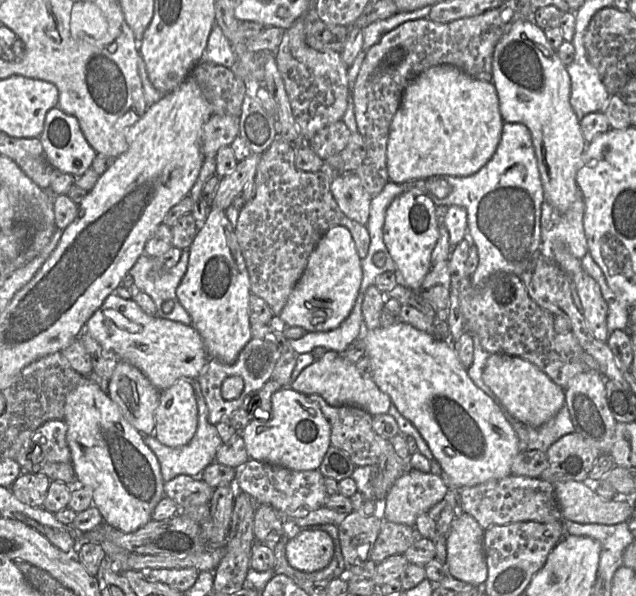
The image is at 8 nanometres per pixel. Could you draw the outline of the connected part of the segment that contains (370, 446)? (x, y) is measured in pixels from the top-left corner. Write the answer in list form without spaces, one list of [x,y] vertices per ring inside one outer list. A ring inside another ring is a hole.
[[[317,394],[306,395],[315,402],[331,426],[330,444],[346,451],[355,466],[377,465],[388,440],[379,436],[373,429],[373,416],[357,406],[332,406]]]

